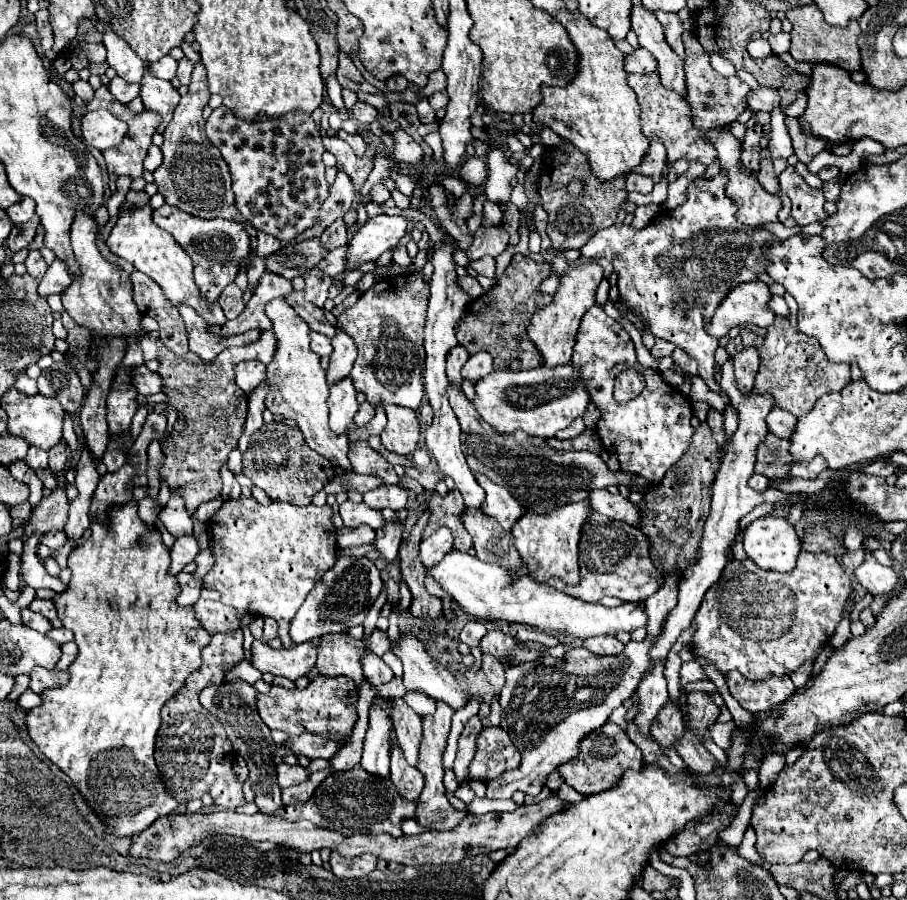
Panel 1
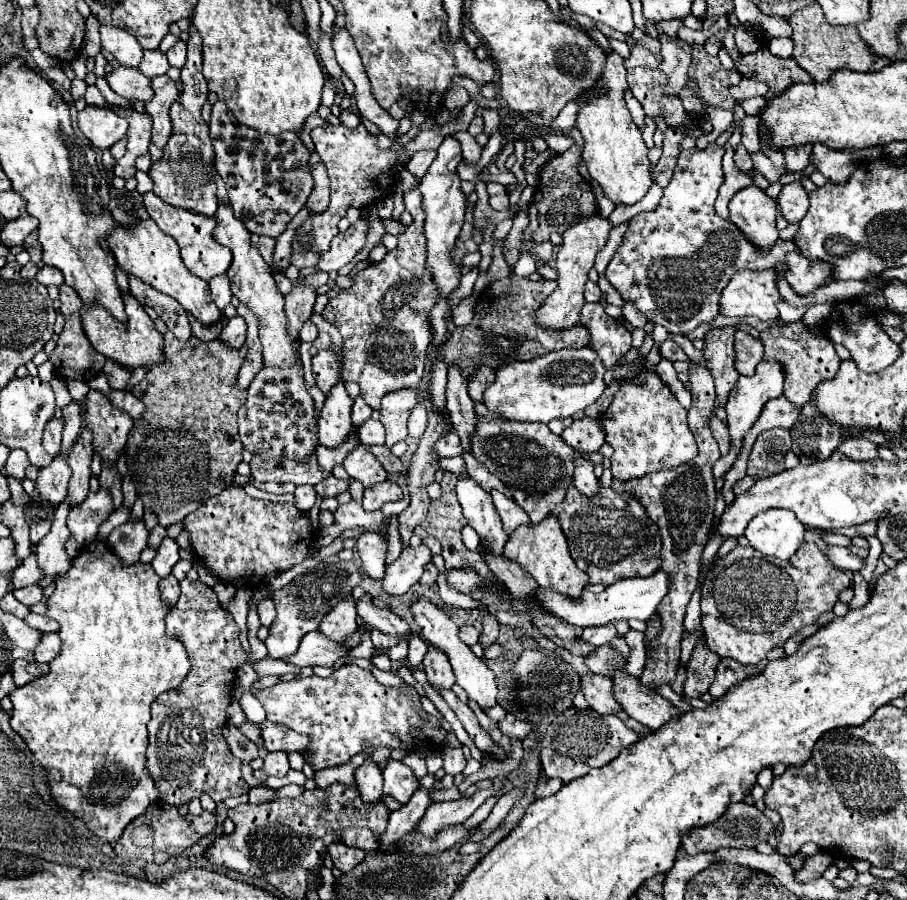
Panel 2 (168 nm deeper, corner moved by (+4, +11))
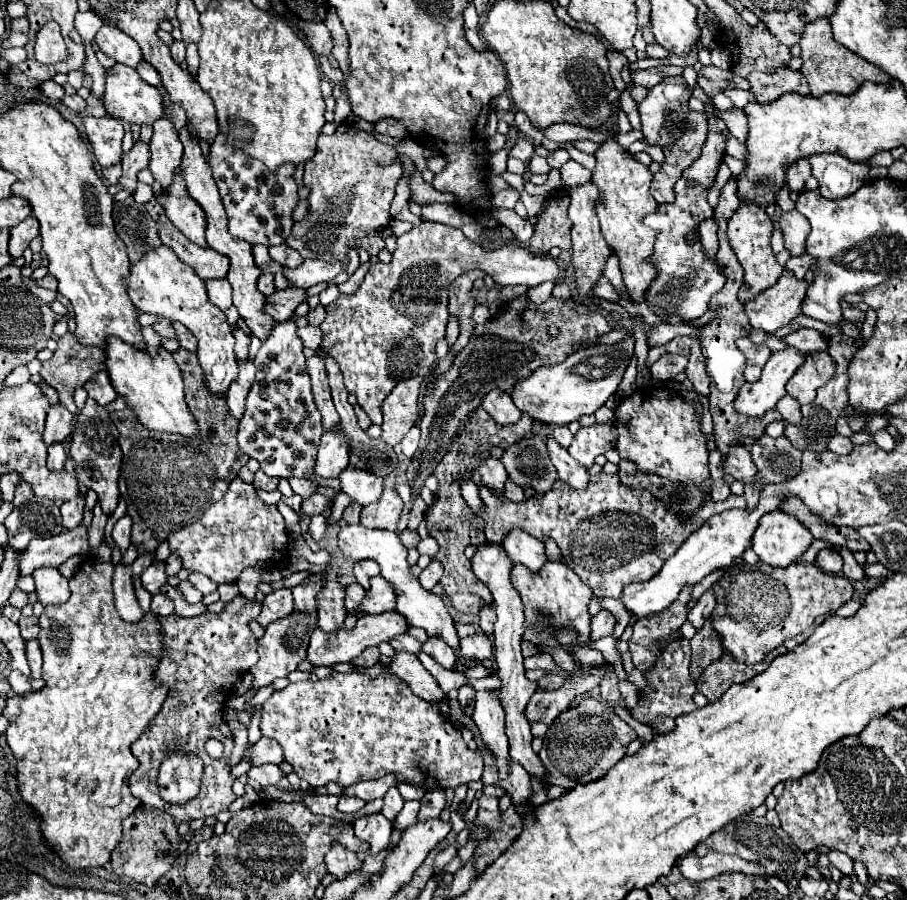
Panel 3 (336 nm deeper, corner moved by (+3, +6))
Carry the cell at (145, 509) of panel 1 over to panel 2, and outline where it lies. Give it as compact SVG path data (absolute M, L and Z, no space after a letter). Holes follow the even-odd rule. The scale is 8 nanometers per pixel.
M126 522L124 526L112 530L112 534L108 536L108 544L128 566L140 558L140 552L146 548L148 534L150 532L146 530L144 522Z

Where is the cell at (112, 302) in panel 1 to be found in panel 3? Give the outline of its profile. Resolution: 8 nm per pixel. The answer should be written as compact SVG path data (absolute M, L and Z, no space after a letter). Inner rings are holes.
M109 337L105 343L105 367L115 391L127 399L127 405L135 411L141 425L147 429L179 433L185 437L197 435L197 421L185 403L181 371L165 347L159 347L157 355L153 357L151 353L141 351L117 337Z

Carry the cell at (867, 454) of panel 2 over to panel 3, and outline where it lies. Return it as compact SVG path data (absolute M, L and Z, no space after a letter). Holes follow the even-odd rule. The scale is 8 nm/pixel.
M833 435L833 437L829 439L827 449L831 449L831 451L833 451L833 453L837 453L837 455L847 455L847 453L851 453L851 451L853 451L853 443L851 443L851 439L849 439L849 437Z

